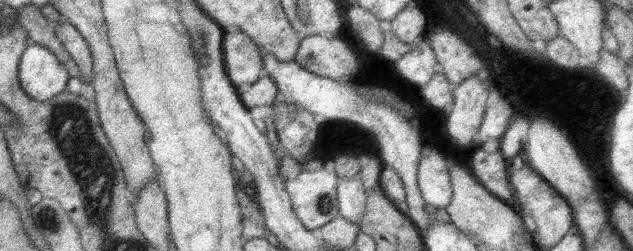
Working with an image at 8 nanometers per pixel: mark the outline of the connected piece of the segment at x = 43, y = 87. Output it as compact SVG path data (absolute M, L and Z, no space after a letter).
M39 44L25 48L19 60L19 86L33 102L51 102L67 90L69 72L51 50Z

